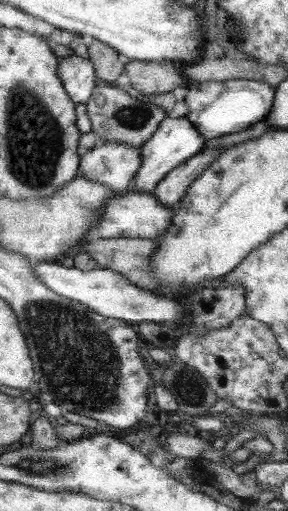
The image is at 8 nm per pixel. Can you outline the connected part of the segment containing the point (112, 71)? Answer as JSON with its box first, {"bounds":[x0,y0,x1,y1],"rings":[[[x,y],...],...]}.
{"bounds":[88,39,125,85],"rings":[[[88,39],[88,53],[98,80],[116,85],[116,79],[125,72],[125,65],[120,61],[119,53],[94,39]]]}

